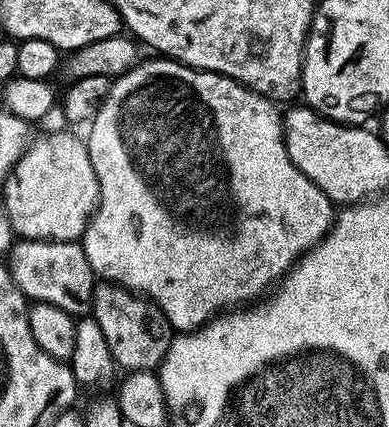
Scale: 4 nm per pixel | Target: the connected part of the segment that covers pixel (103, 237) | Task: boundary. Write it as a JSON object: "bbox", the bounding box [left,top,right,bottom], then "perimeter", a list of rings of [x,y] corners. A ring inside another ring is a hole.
{"bbox":[81,68,337,373],"perimeter":[[[143,68],[132,69],[112,84],[106,101],[103,102],[95,120],[90,122],[91,138],[86,138],[85,141],[99,184],[99,207],[96,209],[94,217],[91,218],[91,225],[85,231],[81,244],[96,278],[100,282],[112,281],[115,284],[96,284],[93,316],[105,335],[105,343],[109,343],[109,351],[113,351],[116,366],[127,373],[149,373],[158,370],[162,365],[173,340],[173,332],[171,333],[170,327],[167,326],[167,321],[173,328],[179,329],[175,331],[186,335],[203,328],[224,311],[246,306],[243,305],[246,301],[256,300],[255,302],[258,302],[260,300],[258,297],[270,285],[278,286],[283,278],[295,268],[300,259],[307,256],[316,245],[323,244],[327,234],[331,231],[331,226],[335,224],[337,216],[336,206],[328,201],[326,195],[305,175],[301,175],[301,171],[297,171],[289,159],[287,140],[283,138],[285,117],[282,112],[279,114],[280,106],[276,102],[254,93],[251,97],[251,105],[243,105],[243,109],[251,109],[251,118],[255,118],[255,125],[259,125],[259,129],[247,129],[247,133],[243,133],[243,153],[235,153],[235,149],[224,149],[219,146],[217,123],[212,117],[210,107],[206,105],[204,96],[199,95],[198,91],[211,89],[211,93],[215,93],[215,85],[219,85],[219,89],[223,89],[223,93],[243,93],[247,89],[240,81],[220,77],[217,73],[199,71],[191,75],[186,85],[179,77],[154,77],[149,70]],[[130,292],[148,297],[160,310],[150,305],[149,302],[134,297]]]}

